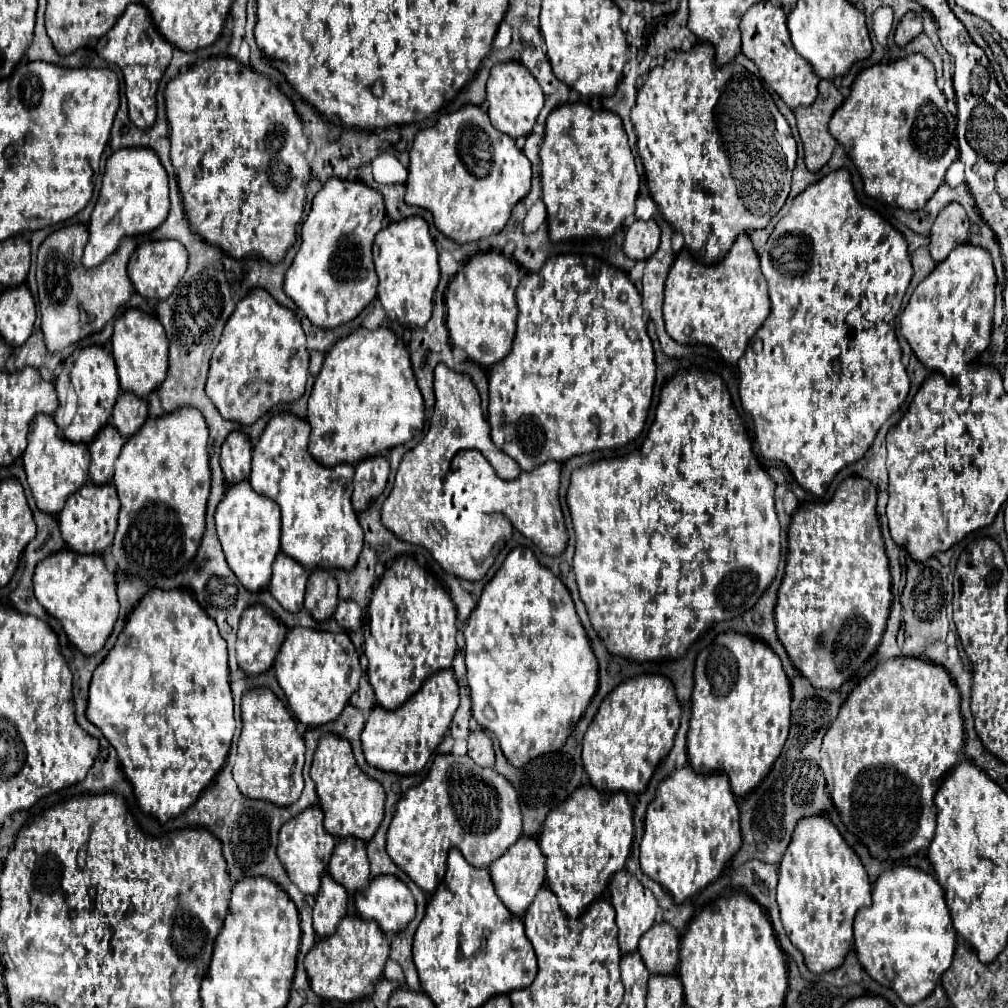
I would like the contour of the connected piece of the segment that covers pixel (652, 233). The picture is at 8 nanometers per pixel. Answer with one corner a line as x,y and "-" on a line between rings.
654,219
634,221
626,231
624,253
630,259
644,261
658,249
658,243
660,243
660,227
656,225

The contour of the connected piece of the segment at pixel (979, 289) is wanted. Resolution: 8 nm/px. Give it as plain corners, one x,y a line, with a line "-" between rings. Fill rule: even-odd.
962,243
914,289
900,315
900,333
924,367
956,379
964,367
988,347
994,315
994,287
992,255
982,247

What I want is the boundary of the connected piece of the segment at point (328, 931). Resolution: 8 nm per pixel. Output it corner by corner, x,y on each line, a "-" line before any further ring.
324,873
314,905
314,929
320,937
332,935
336,931
336,925
342,921
342,917
346,917
346,903
348,891
328,873

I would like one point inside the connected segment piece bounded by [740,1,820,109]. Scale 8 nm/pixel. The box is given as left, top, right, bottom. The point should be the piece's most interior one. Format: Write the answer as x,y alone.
765,39

